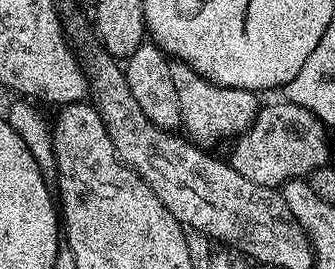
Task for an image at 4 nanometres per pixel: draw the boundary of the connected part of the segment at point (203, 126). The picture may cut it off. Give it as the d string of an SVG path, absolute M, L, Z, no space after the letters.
M171 60L170 70L172 83L176 87L176 99L180 99L181 128L187 129L185 132L189 140L202 147L214 147L210 145L224 140L225 137L233 138L253 123L260 108L259 94L255 90L225 89L223 85L217 85L207 77L200 76L183 61Z

